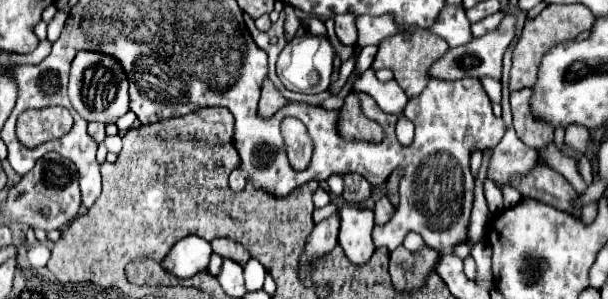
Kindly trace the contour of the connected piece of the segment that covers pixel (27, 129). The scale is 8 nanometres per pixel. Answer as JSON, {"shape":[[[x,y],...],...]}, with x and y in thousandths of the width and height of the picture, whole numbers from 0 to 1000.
{"shape":[[[81,355],[67,368],[44,368],[28,401],[28,455],[48,495],[100,462],[117,435],[117,381],[110,361]]]}

